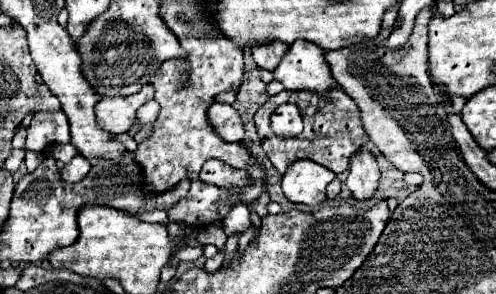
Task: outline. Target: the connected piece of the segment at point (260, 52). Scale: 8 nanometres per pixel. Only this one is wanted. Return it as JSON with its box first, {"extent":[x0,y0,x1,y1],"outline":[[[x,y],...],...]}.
{"extent":[252,42,288,70],"outline":[[[272,42],[272,44],[260,44],[252,48],[252,56],[258,68],[262,70],[276,70],[280,64],[280,58],[288,52],[288,46],[282,42]]]}

